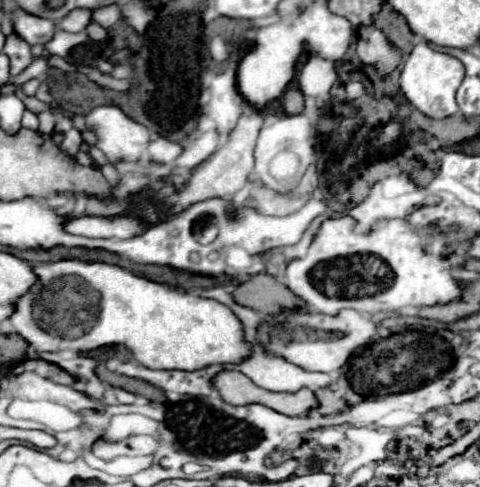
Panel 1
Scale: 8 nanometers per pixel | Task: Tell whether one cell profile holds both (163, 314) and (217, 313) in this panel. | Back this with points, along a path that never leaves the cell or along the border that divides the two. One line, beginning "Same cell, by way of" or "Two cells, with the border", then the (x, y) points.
Same cell, by way of (190, 311)

